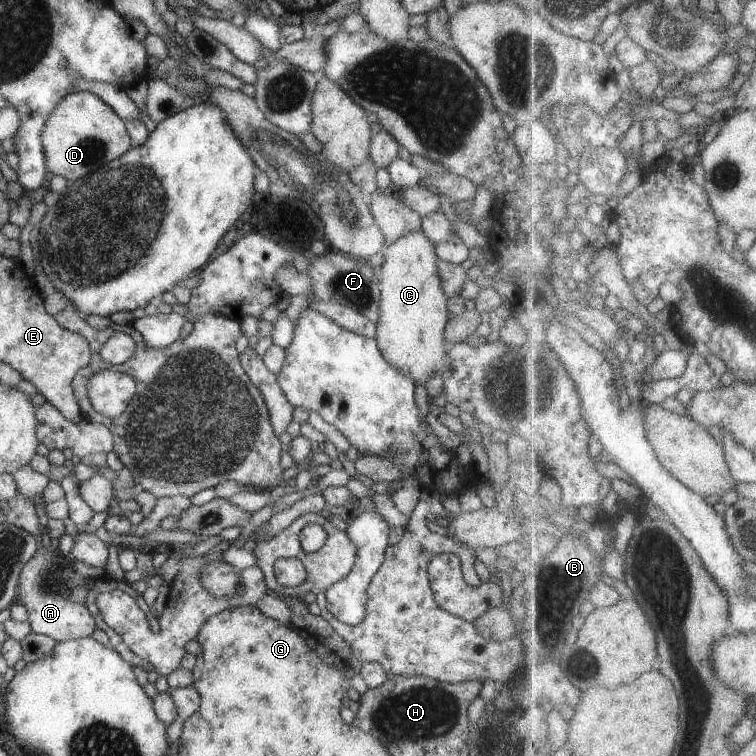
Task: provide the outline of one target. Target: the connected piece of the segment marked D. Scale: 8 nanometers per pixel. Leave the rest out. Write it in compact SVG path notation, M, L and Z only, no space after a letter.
M81 91L64 96L48 116L42 132L42 146L48 174L60 175L68 182L74 182L120 158L132 144L125 121L102 98Z

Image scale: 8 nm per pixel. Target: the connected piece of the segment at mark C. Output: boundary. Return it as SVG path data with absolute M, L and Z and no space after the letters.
M424 230L408 232L384 250L384 262L378 275L381 290L380 320L375 337L384 360L414 380L414 385L425 384L428 378L448 370L444 342L448 320L448 298L440 284L436 243Z

